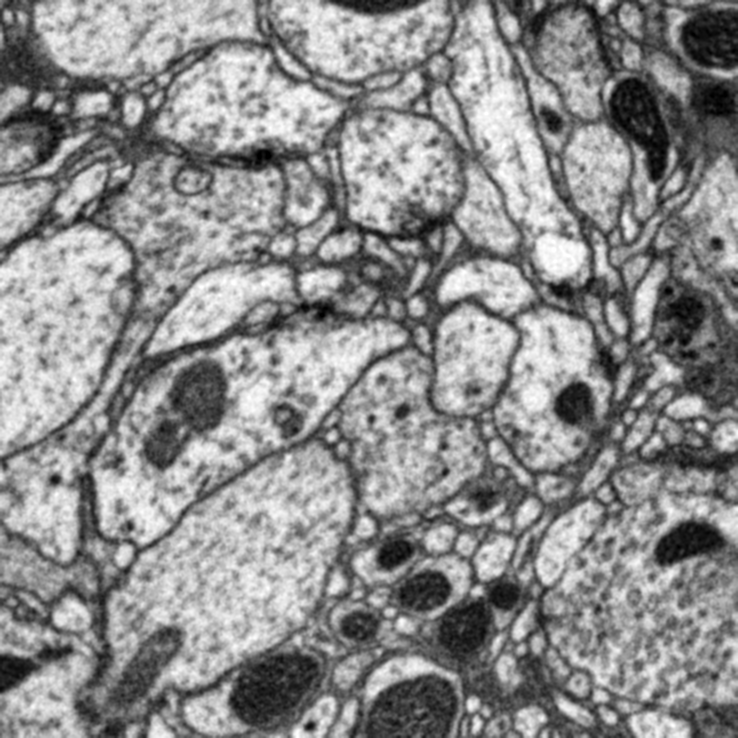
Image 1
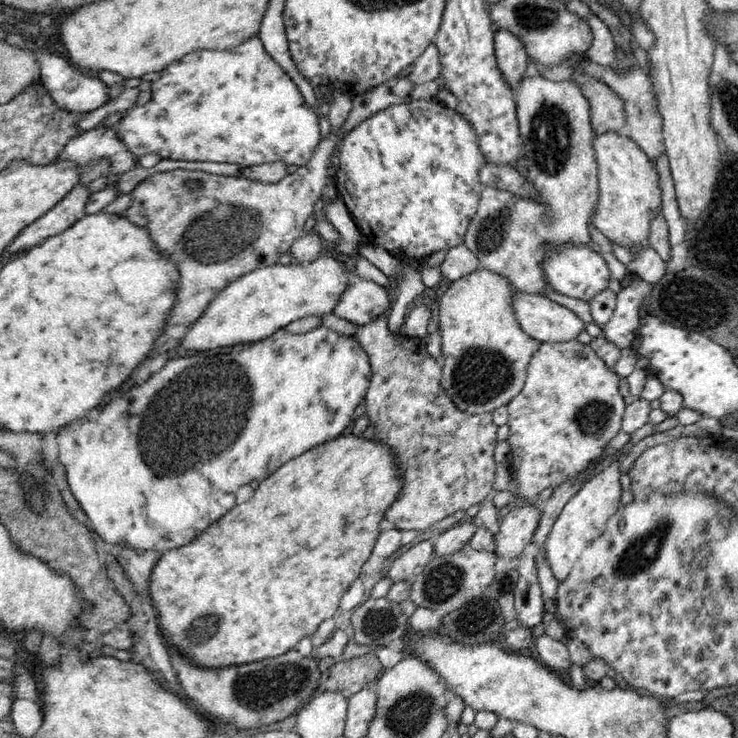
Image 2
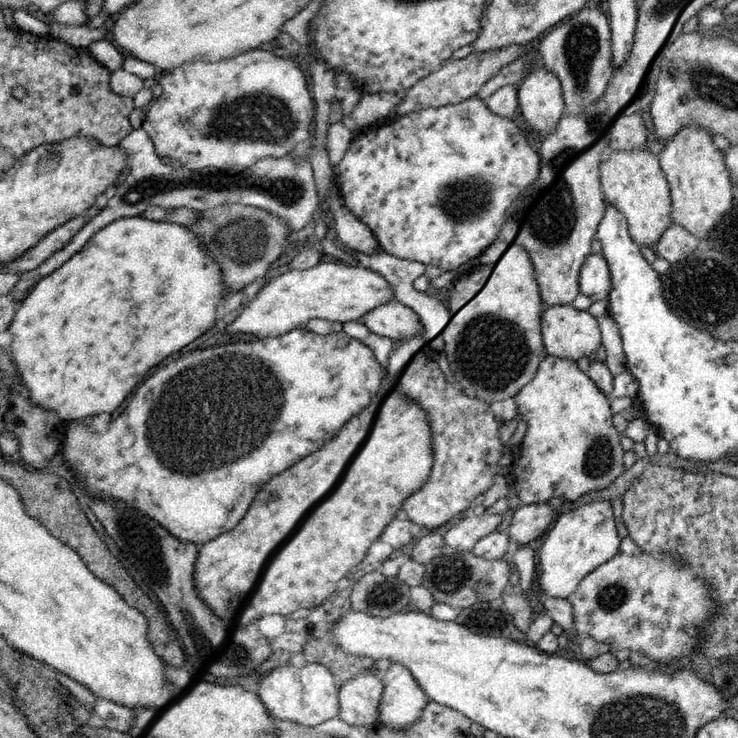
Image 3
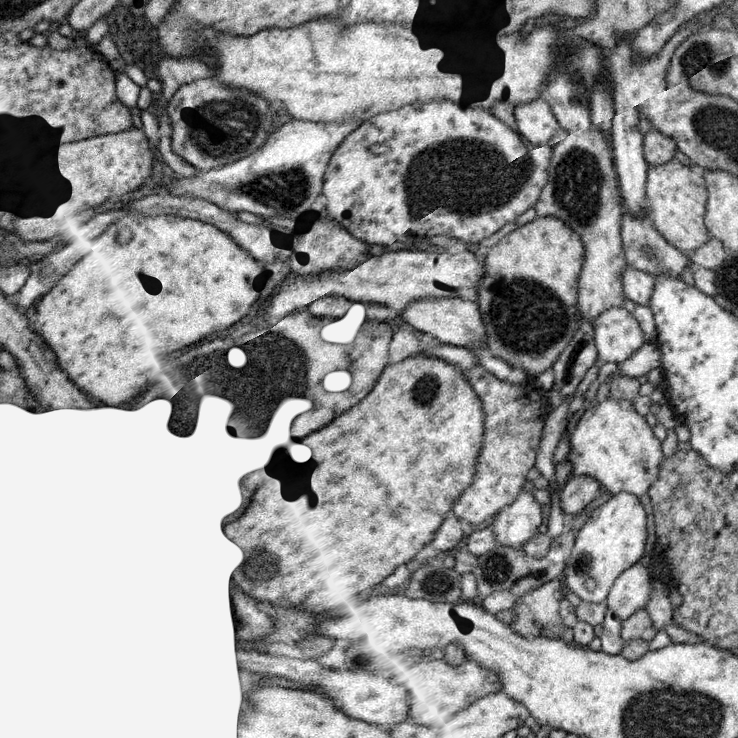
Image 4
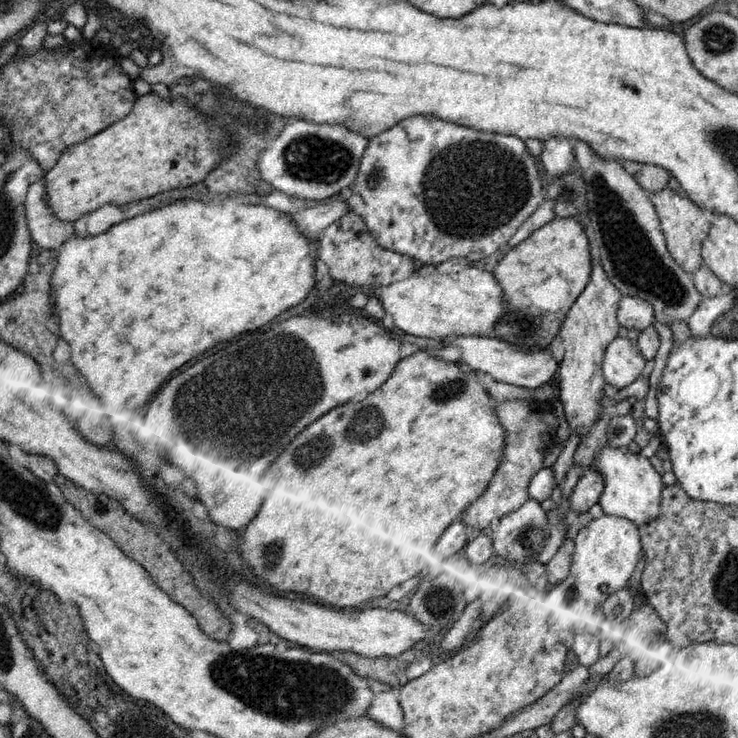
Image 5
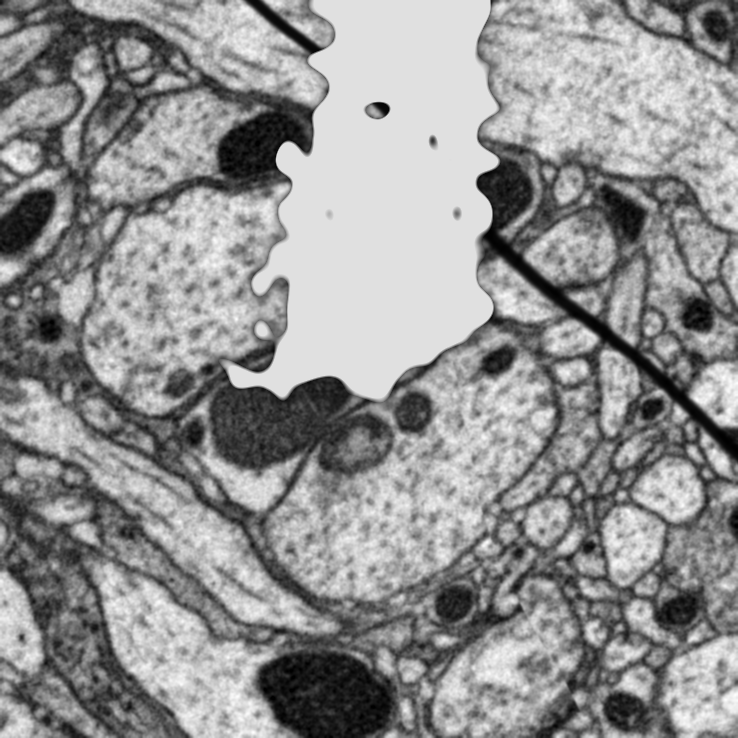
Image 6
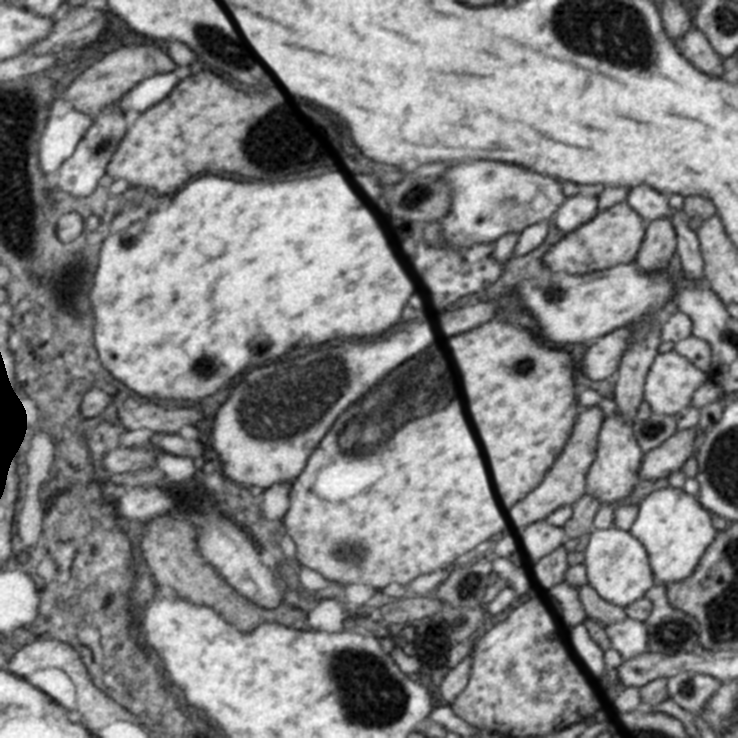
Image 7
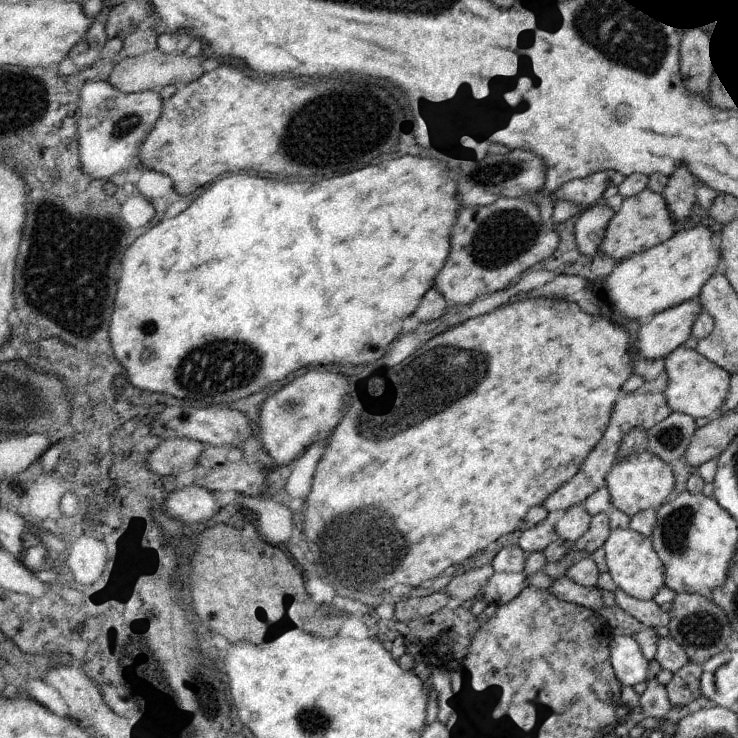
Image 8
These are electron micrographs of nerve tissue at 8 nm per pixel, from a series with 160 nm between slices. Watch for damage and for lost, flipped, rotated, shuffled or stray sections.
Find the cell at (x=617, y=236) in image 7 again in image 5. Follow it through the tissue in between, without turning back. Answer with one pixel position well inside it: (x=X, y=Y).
(x=541, y=279)

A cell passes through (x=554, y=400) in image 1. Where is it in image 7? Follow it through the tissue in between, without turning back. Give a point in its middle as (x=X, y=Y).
(x=677, y=529)

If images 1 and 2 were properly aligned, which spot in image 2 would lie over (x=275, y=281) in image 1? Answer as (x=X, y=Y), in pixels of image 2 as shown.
(x=290, y=291)

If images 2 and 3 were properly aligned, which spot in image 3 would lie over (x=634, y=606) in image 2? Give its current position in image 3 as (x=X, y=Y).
(x=626, y=612)

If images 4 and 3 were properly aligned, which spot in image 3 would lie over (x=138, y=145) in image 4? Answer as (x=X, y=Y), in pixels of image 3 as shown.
(x=149, y=142)

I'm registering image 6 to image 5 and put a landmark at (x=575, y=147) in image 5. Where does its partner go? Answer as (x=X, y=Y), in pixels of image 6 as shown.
(x=572, y=149)

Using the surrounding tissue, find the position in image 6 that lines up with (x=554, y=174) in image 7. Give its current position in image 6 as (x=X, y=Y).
(x=554, y=168)

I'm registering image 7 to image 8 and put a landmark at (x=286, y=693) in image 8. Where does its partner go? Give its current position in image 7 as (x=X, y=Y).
(x=291, y=690)

